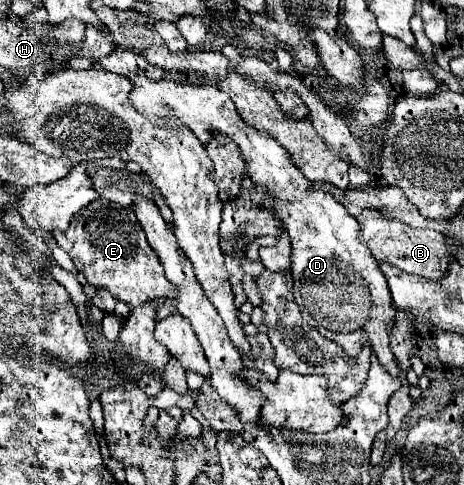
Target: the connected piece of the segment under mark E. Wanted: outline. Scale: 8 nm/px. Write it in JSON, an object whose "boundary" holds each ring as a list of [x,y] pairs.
{"boundary":[[[94,200],[74,214],[66,232],[54,232],[54,240],[70,254],[76,270],[86,276],[88,284],[108,290],[116,300],[130,308],[162,296],[172,298],[172,286],[164,276],[158,256],[148,246],[132,208],[104,210],[102,200]]]}

